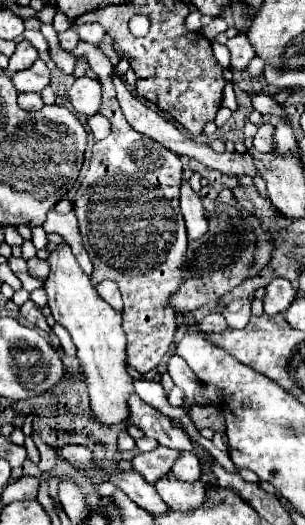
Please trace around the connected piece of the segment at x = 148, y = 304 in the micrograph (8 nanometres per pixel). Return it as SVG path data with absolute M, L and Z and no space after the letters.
M112 78L102 80L102 106L100 112L112 122L112 132L108 138L100 140L92 148L92 160L88 174L84 176L76 196L74 196L74 214L78 218L78 228L84 240L84 248L92 258L94 272L90 276L92 284L114 280L120 284L124 298L124 332L128 336L128 364L138 372L146 374L158 366L164 354L170 350L174 334L178 330L178 314L170 306L170 298L184 284L184 264L188 236L184 218L178 206L180 186L182 186L182 162L168 148L136 134L128 126L118 100Z

